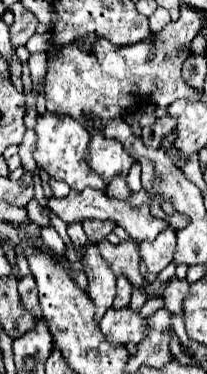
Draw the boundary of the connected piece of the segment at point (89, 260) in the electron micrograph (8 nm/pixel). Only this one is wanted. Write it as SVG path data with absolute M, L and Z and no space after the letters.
M88 244L86 254L80 258L84 264L84 272L88 276L88 290L86 294L96 306L96 322L100 324L102 316L114 302L116 294L116 276L112 274L110 266L100 256L98 248L94 244Z

